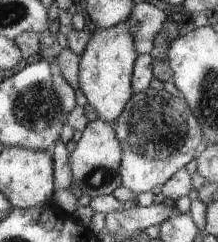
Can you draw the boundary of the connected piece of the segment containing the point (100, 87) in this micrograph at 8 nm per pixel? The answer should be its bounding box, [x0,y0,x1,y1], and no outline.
[79,20,138,123]

